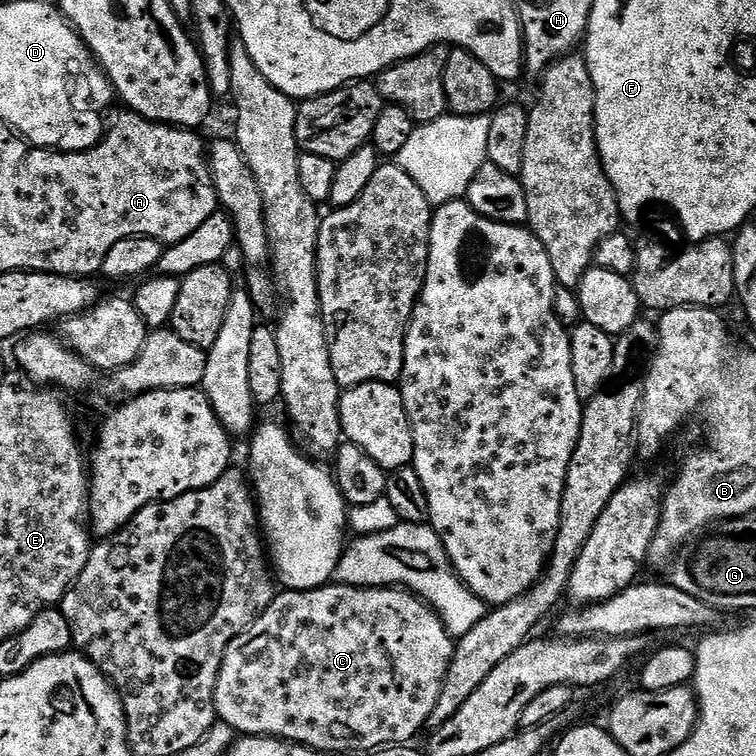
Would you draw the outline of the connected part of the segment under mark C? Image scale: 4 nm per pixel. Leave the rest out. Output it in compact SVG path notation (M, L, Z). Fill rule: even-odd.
M329 582L323 588L312 588L309 592L293 592L291 590L281 591L272 597L272 604L263 612L261 616L253 624L250 625L245 632L238 634L238 638L234 638L234 642L230 642L230 646L226 646L226 654L222 658L222 670L218 670L218 686L214 690L214 702L216 703L216 714L221 724L228 724L238 734L245 736L275 736L277 740L288 740L291 744L303 744L306 748L313 748L317 754L324 752L372 752L375 753L381 748L389 746L404 746L419 734L425 731L430 714L434 714L434 706L438 706L438 694L442 694L442 686L446 674L450 670L450 662L452 656L456 653L454 637L448 633L446 626L442 622L442 618L435 612L426 601L420 599L414 592L409 592L399 586L391 588L355 588L349 584L339 582Z

